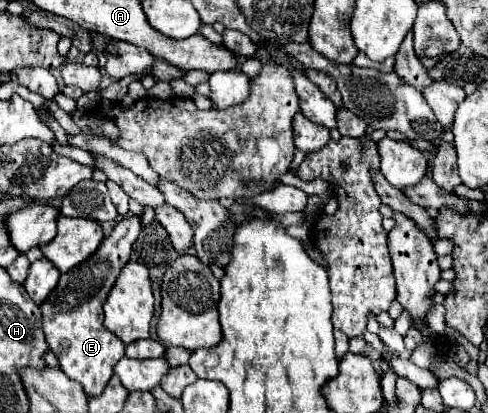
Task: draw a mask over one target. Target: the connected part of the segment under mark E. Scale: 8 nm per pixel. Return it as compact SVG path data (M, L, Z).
M139 216L119 220L95 254L91 254L73 270L61 274L57 288L47 298L47 304L41 304L43 332L51 352L59 358L61 370L71 380L83 384L83 390L89 396L99 396L105 390L109 378L113 376L113 366L117 366L117 362L125 356L125 344L121 342L121 338L105 330L103 304L109 290L115 286L121 268L129 262L131 248L139 232Z

